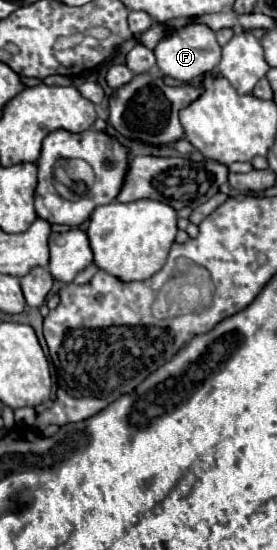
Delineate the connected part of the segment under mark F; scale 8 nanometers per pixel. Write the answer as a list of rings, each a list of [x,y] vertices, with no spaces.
[[[191,24],[189,28],[179,28],[177,32],[173,32],[169,38],[161,40],[155,48],[155,58],[157,58],[157,66],[159,70],[175,80],[185,80],[191,82],[197,76],[201,76],[203,72],[209,72],[213,68],[217,68],[219,60],[221,60],[221,46],[215,40],[215,32],[209,30],[203,24]]]

